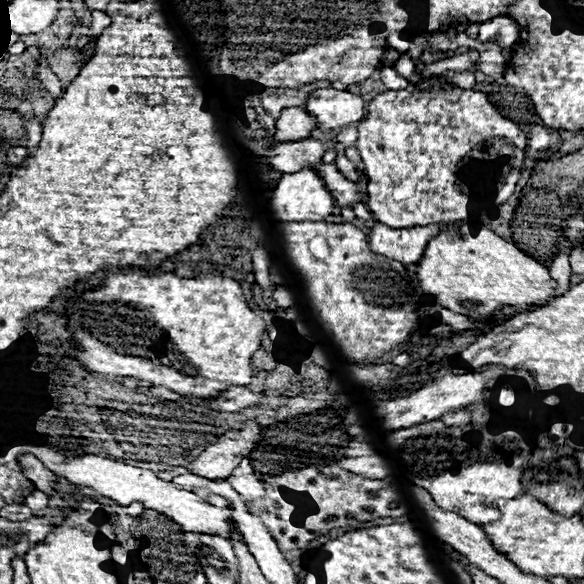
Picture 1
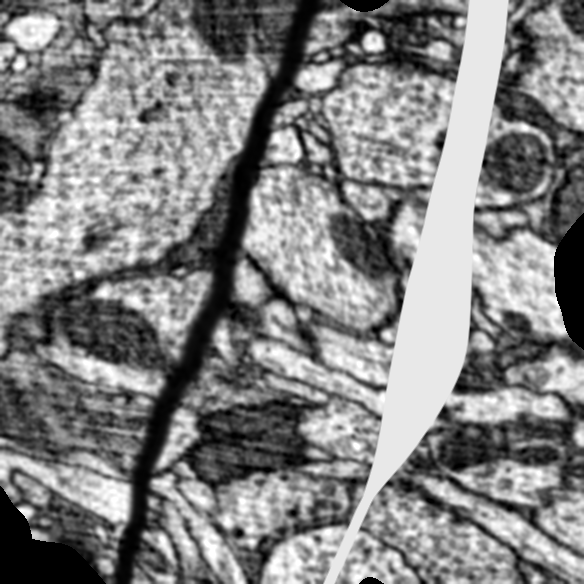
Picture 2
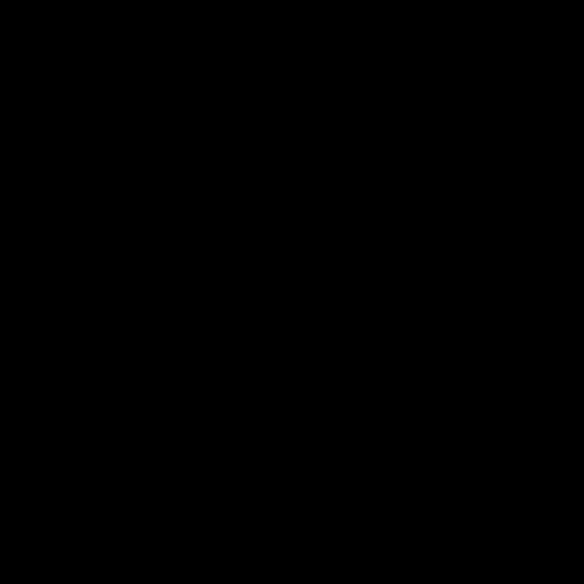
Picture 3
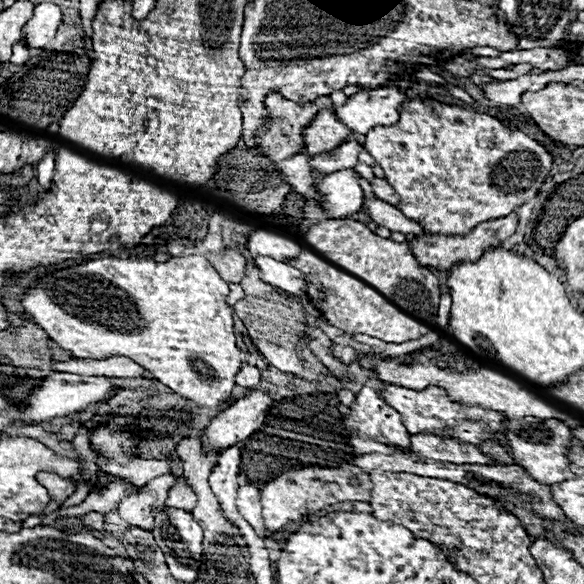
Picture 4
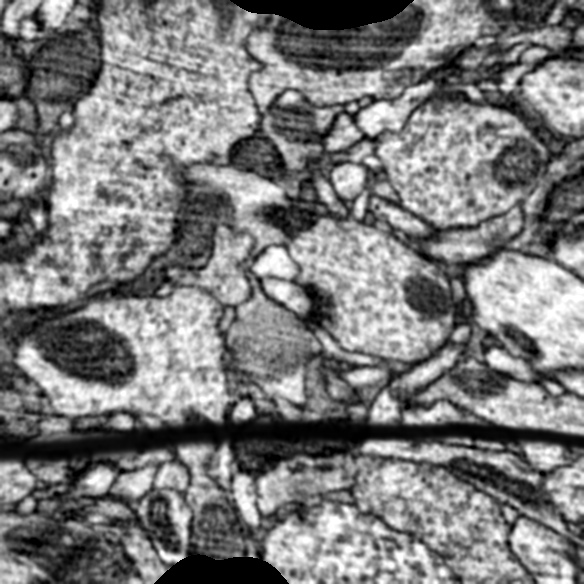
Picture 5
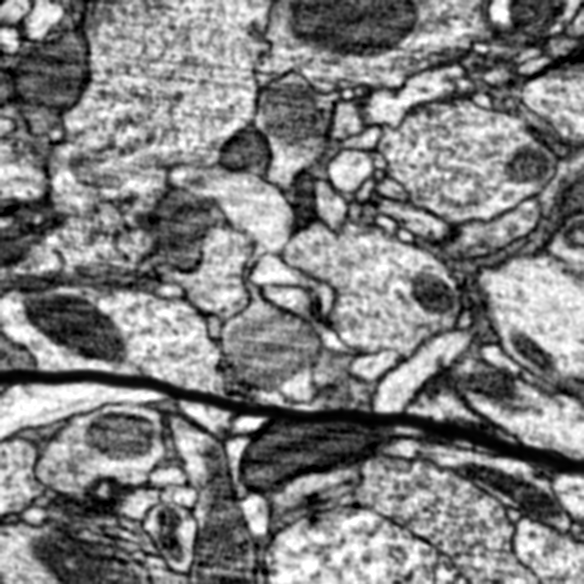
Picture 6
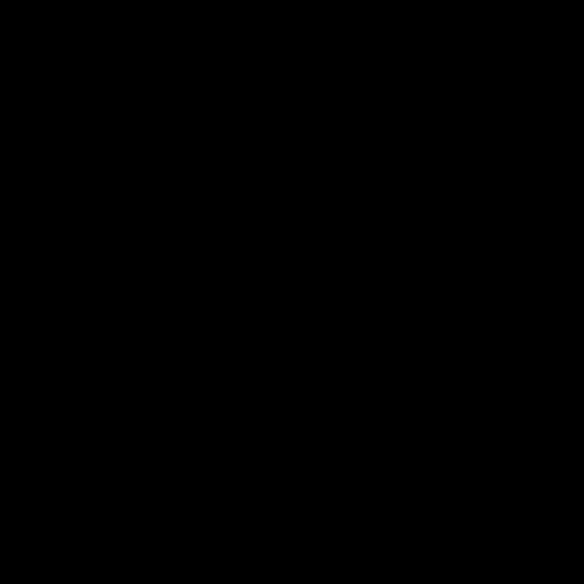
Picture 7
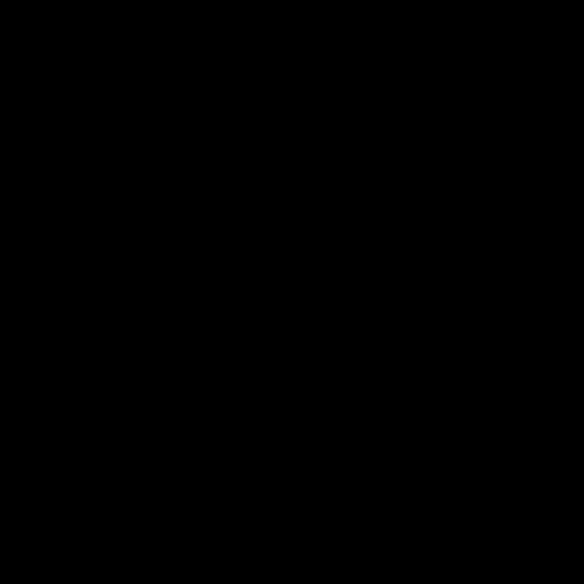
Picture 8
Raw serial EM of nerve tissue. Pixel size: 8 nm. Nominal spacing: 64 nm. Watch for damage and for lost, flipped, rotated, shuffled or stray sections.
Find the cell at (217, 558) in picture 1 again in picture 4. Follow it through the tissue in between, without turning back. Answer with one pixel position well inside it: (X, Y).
(176, 533)

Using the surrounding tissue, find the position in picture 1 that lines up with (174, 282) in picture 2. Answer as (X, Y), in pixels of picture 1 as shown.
(174, 281)

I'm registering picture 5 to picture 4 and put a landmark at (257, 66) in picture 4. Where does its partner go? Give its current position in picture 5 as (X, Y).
(269, 67)

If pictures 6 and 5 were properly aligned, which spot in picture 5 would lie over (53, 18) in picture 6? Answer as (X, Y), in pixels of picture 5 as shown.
(72, 5)

